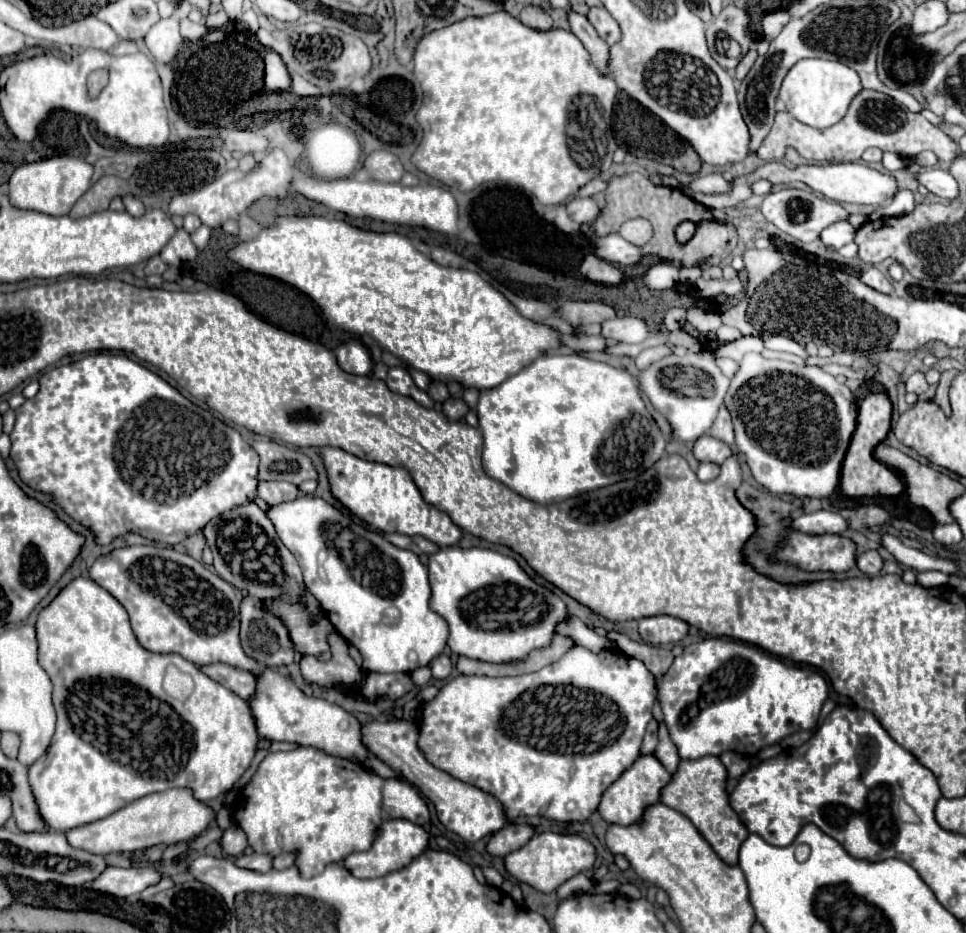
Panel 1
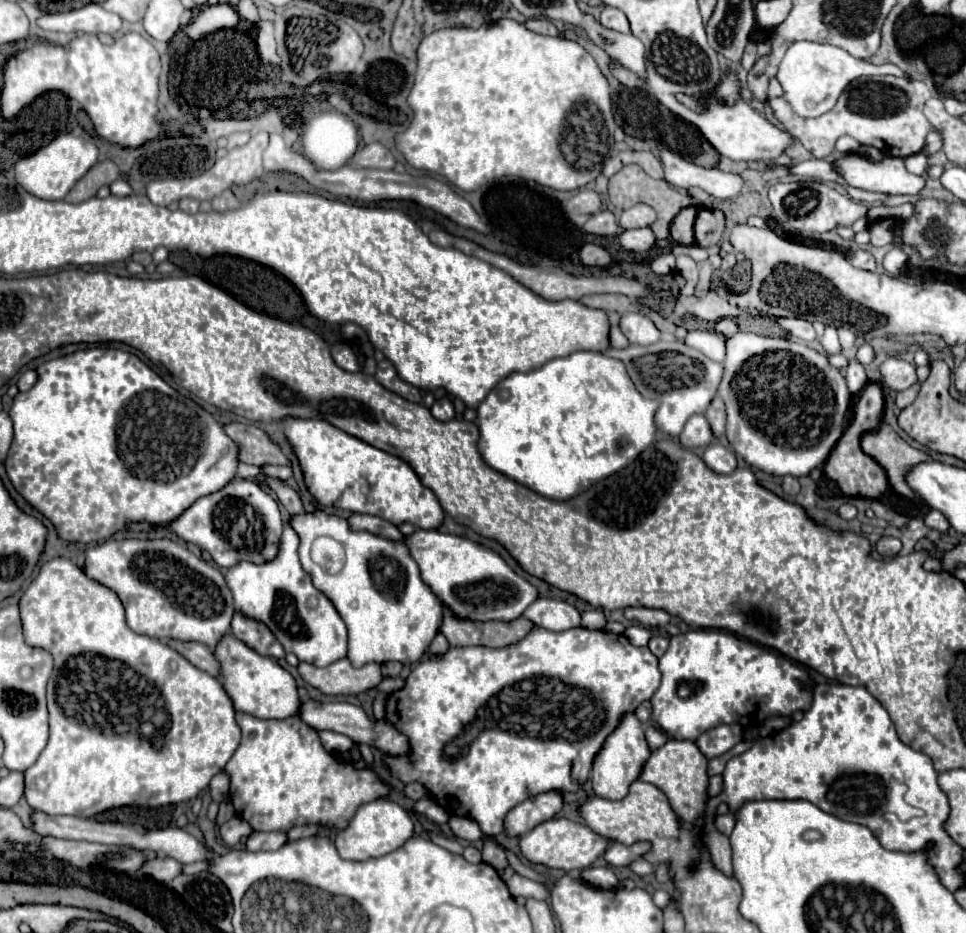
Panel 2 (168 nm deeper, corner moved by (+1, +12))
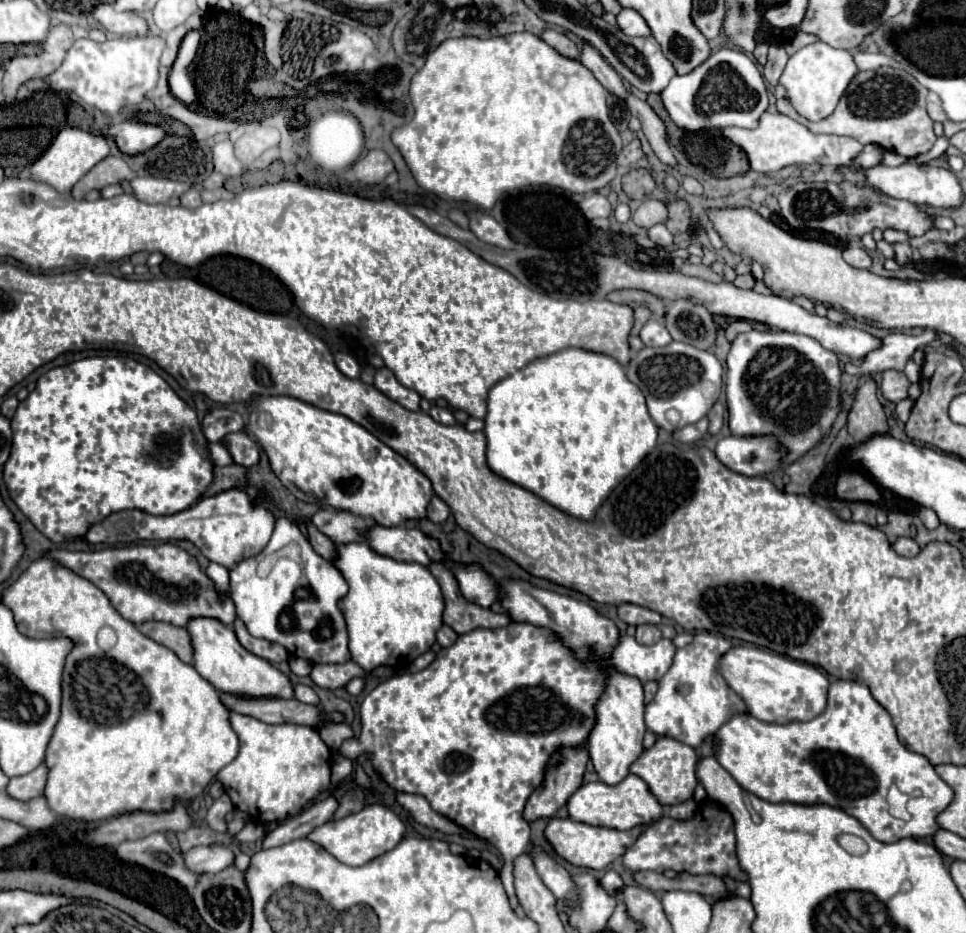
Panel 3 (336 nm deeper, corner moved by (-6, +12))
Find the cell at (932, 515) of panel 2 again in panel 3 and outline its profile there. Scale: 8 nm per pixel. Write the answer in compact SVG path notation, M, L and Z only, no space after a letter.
M921 509L919 511L919 519L923 521L923 525L927 527L927 529L935 529L935 527L939 527L939 517L937 517L937 513L935 511L931 511L931 509Z

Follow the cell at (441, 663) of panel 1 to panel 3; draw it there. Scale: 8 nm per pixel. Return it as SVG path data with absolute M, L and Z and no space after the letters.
M443 625L443 627L437 631L437 643L439 643L441 647L451 647L455 641L457 641L457 633L455 633L451 627Z

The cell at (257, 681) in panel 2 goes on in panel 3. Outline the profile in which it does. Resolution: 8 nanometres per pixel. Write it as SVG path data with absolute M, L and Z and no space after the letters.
M193 619L187 625L187 631L191 633L193 639L193 649L195 649L195 661L193 667L209 681L217 691L245 697L245 699L291 699L295 695L293 683L289 677L279 671L275 665L271 665L267 659L261 659L253 653L249 653L237 639L235 631L217 619Z

